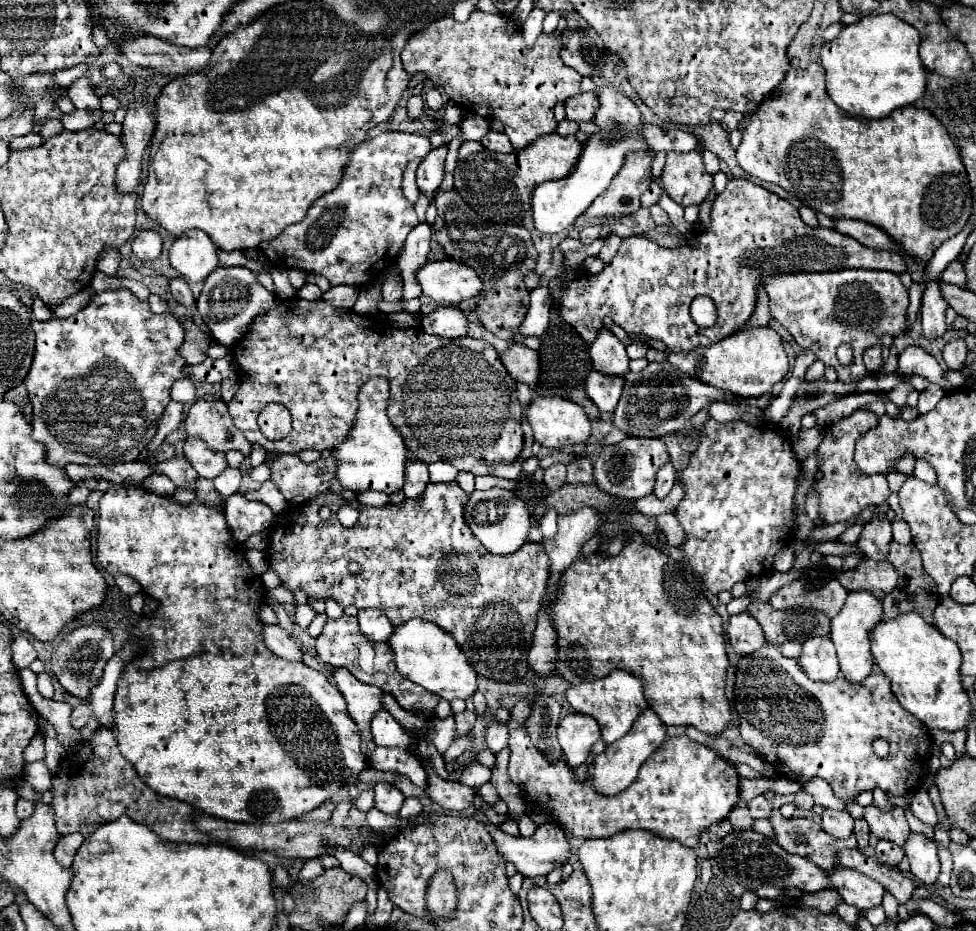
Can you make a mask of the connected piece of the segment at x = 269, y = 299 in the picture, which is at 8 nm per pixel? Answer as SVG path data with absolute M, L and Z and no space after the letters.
M230 266L230 268L216 268L206 280L204 288L198 296L198 312L202 314L206 326L210 328L212 336L224 344L234 346L240 342L240 336L250 330L254 318L266 314L268 310L278 306L278 298L274 292L266 290L256 274L246 266Z

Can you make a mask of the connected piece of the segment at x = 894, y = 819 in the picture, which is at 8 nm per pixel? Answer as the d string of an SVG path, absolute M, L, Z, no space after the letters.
M870 804L864 808L864 820L868 822L874 836L882 840L892 840L898 846L902 846L910 834L908 822L904 818L904 810L900 806L892 808L890 812L882 812L880 808Z

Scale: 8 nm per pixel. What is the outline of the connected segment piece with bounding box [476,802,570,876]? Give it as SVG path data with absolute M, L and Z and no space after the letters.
M484 802L482 806L476 808L476 820L480 820L486 826L486 830L490 832L498 854L506 862L512 862L520 874L524 874L524 876L546 876L556 864L564 864L568 860L570 844L568 844L568 838L566 838L564 830L558 828L556 824L542 824L542 826L538 826L536 832L534 832L534 836L530 836L530 838L522 838L522 836L514 838L514 836L504 834L498 826L490 824L490 820L486 816L486 806L490 806L490 804Z

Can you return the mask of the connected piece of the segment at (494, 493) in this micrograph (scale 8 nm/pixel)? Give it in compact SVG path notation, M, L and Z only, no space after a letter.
M490 488L474 490L464 506L464 520L472 534L482 542L482 546L492 554L510 554L516 552L526 540L530 530L530 514L510 490Z

